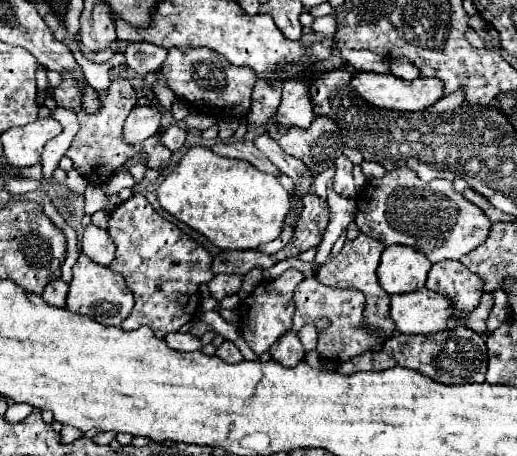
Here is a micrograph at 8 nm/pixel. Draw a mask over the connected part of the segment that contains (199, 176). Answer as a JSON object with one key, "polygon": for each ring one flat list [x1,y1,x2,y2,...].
{"polygon":[[207,147,189,149,179,165,157,189,159,205,203,233,221,249,257,249,279,237,291,197,275,175,263,173,251,163,215,155]]}

